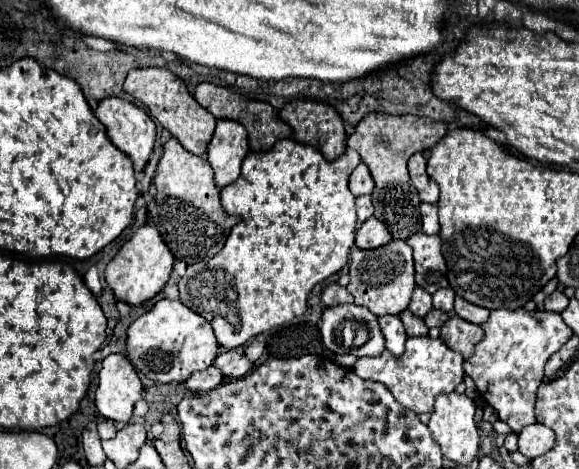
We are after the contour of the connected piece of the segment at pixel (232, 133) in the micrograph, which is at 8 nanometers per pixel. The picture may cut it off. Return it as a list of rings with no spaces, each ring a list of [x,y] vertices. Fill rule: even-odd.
[[[218,121],[208,145],[208,163],[214,169],[214,183],[220,189],[240,177],[240,165],[248,153],[246,129],[238,121]]]

